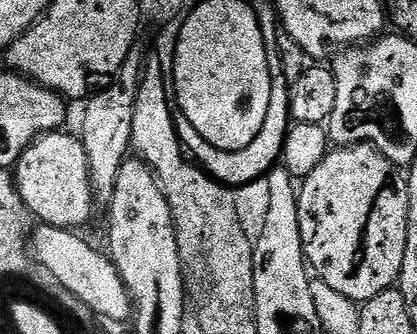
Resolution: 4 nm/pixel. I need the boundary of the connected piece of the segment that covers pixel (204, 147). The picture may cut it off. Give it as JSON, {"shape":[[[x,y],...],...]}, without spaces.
{"shape":[[[289,80],[285,81],[278,91],[276,91],[276,81],[271,81],[270,106],[262,129],[249,146],[240,148],[238,151],[222,151],[221,148],[206,143],[206,139],[202,139],[202,135],[198,135],[198,130],[190,124],[190,119],[186,119],[182,115],[174,116],[176,134],[180,136],[180,143],[190,154],[191,160],[205,172],[211,174],[216,181],[220,181],[230,187],[254,183],[265,178],[271,169],[277,166],[277,163],[283,156],[285,137],[292,125],[291,113],[289,111],[290,89],[291,81]]]}

